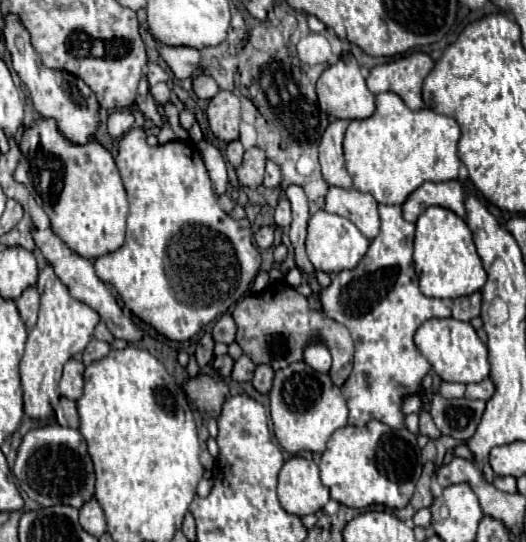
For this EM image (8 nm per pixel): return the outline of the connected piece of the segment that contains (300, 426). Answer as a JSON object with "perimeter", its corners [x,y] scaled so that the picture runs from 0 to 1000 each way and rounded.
{"perimeter":[[[553,670],[549,677],[523,685],[511,740],[519,799],[530,821],[557,839],[568,832],[595,832],[610,839],[618,832],[622,810],[644,788],[660,784],[663,755],[644,714],[629,707],[629,696],[622,688],[606,688],[584,670]]]}

